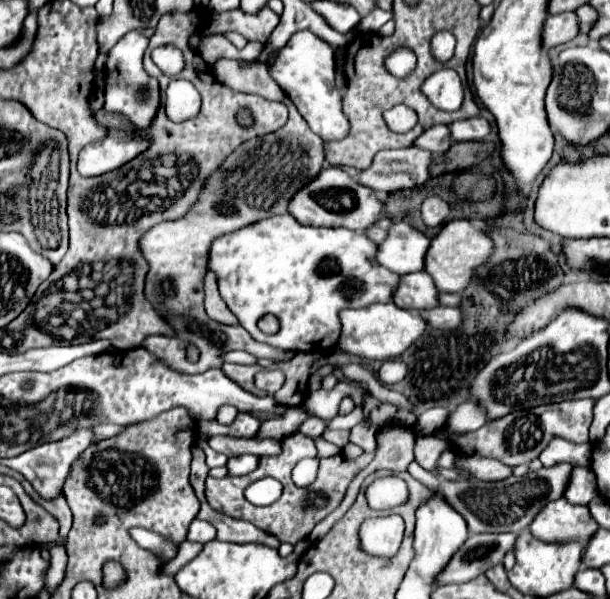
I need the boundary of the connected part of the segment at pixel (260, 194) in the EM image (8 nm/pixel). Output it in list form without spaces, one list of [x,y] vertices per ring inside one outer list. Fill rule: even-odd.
[[[267,73],[259,75],[255,93],[265,99],[281,101],[289,107],[287,123],[259,139],[249,139],[225,159],[209,179],[205,179],[205,187],[197,203],[175,221],[163,221],[149,231],[145,231],[139,239],[139,251],[149,263],[149,271],[145,277],[145,297],[151,305],[167,319],[173,327],[173,337],[147,337],[143,347],[149,347],[153,355],[161,355],[169,367],[177,367],[177,371],[185,371],[185,375],[199,375],[201,371],[209,371],[209,367],[221,367],[221,355],[229,351],[247,351],[255,357],[267,359],[291,359],[291,351],[273,349],[265,343],[255,341],[241,325],[223,325],[205,315],[203,309],[203,275],[207,273],[207,251],[215,237],[237,231],[249,223],[267,219],[271,215],[287,213],[289,199],[309,183],[323,167],[323,139],[317,137],[297,107],[285,97],[281,87],[267,77]],[[193,343],[199,347],[201,357],[199,363],[189,363],[185,359],[185,347]]]

